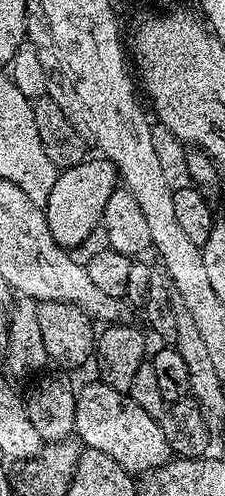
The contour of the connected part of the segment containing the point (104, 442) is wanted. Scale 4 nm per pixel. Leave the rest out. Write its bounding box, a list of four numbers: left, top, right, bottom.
[75,380,173,476]

